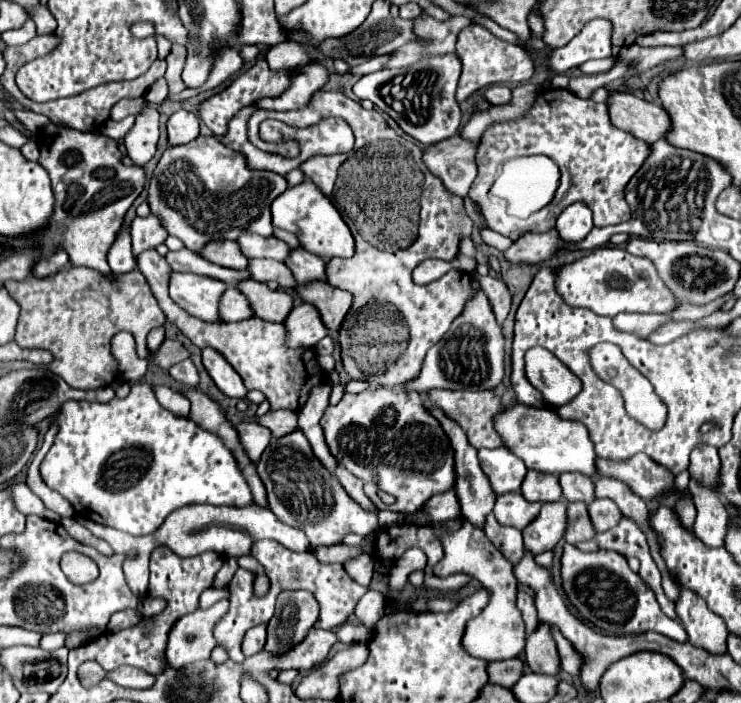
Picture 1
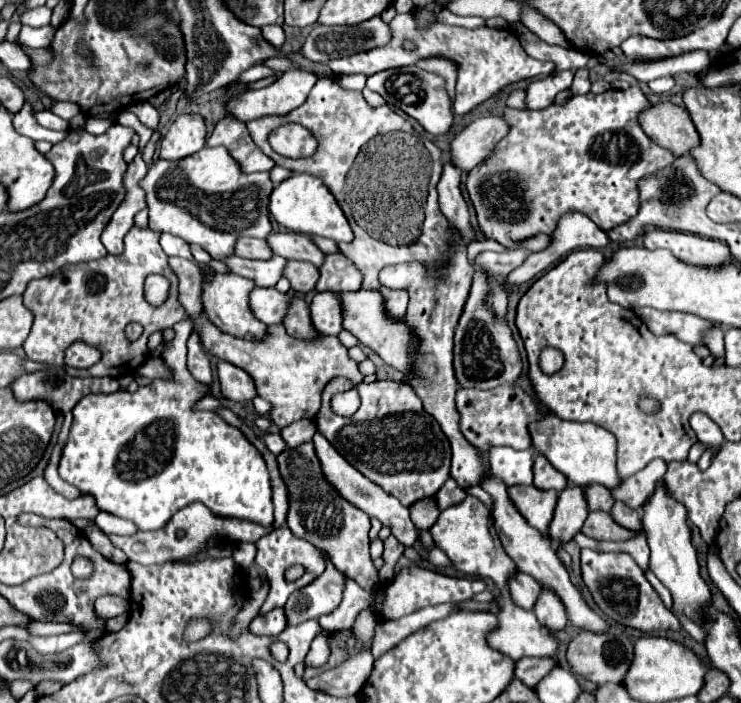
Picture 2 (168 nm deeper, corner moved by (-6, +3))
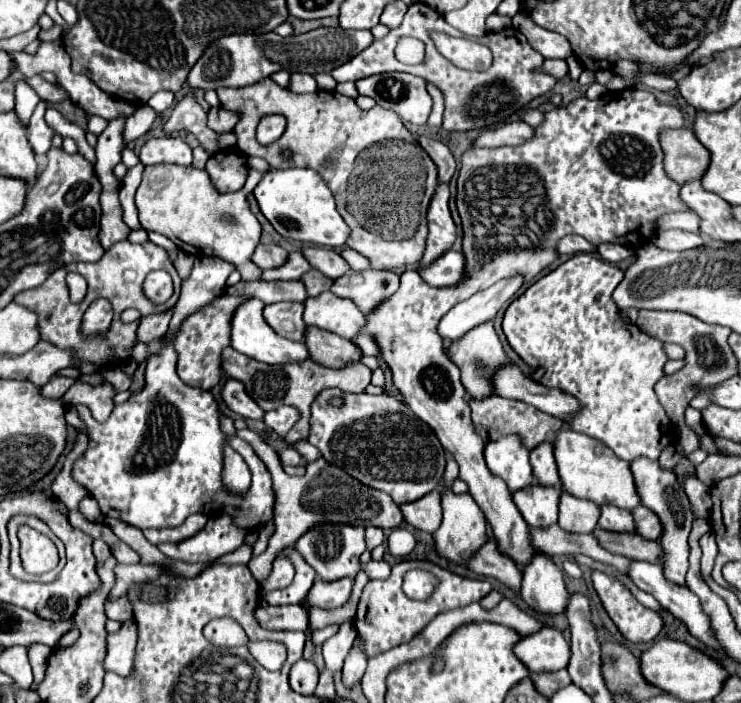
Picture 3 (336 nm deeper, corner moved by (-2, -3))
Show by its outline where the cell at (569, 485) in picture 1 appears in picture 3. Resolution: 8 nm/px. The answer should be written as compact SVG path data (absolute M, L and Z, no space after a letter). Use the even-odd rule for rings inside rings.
M603 505L601 507L601 519L599 527L605 531L623 531L623 533L635 533L635 519L631 511L623 511L615 505Z

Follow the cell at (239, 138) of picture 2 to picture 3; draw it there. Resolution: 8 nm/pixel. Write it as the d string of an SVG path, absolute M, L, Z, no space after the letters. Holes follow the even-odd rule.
M225 149L209 157L205 171L219 193L239 191L247 179L247 155L237 149Z

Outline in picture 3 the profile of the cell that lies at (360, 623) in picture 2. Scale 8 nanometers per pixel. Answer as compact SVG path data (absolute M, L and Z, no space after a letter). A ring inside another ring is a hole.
M359 641L353 643L353 649L351 653L347 655L345 659L345 667L341 671L341 681L345 687L353 687L361 681L363 673L365 673L365 667L367 667L367 659L365 655L359 651Z

